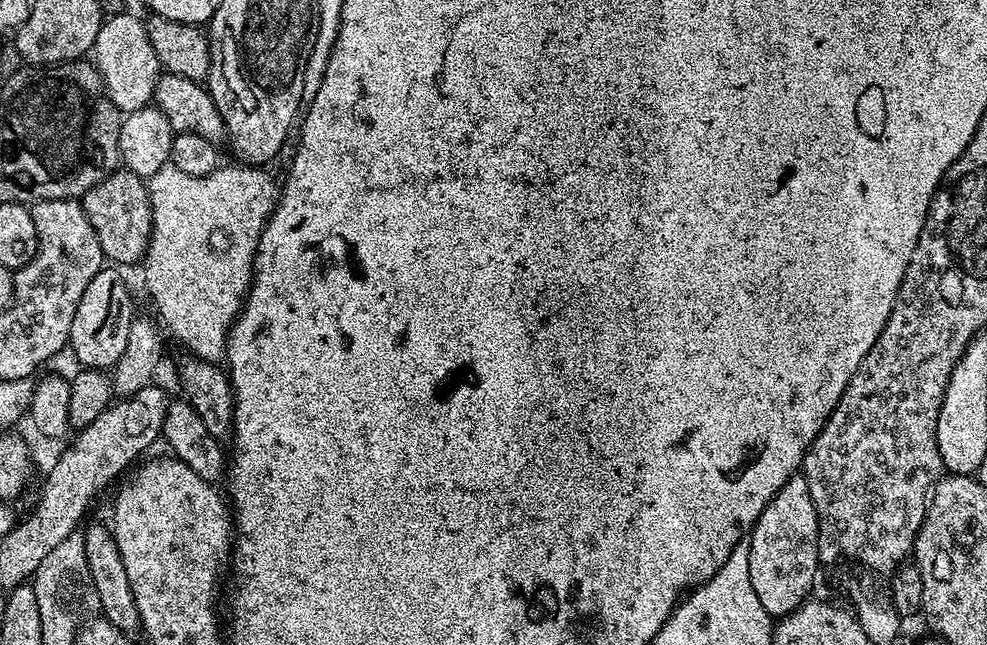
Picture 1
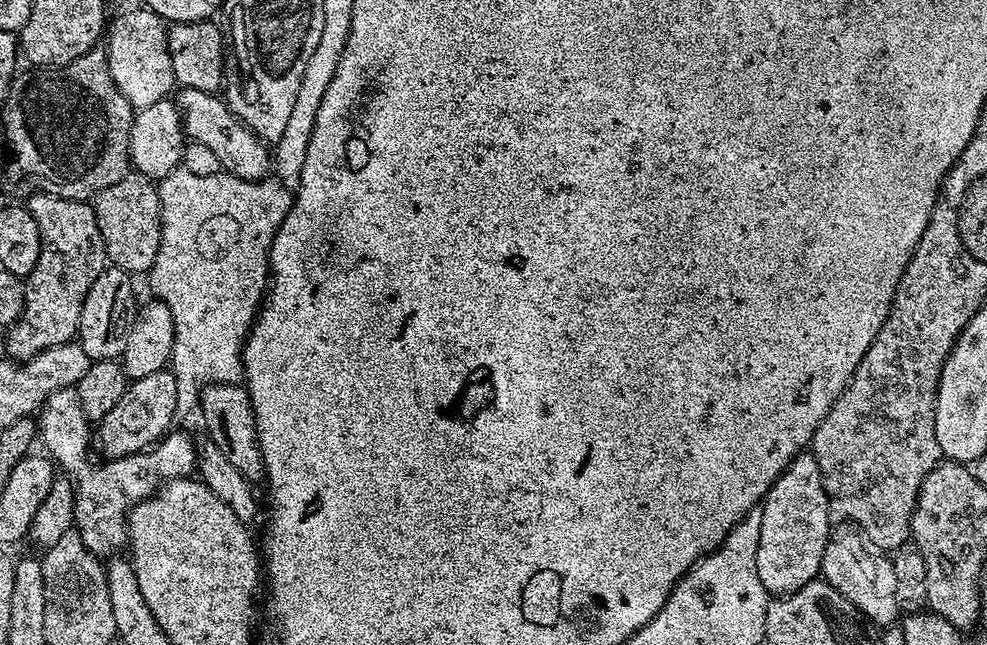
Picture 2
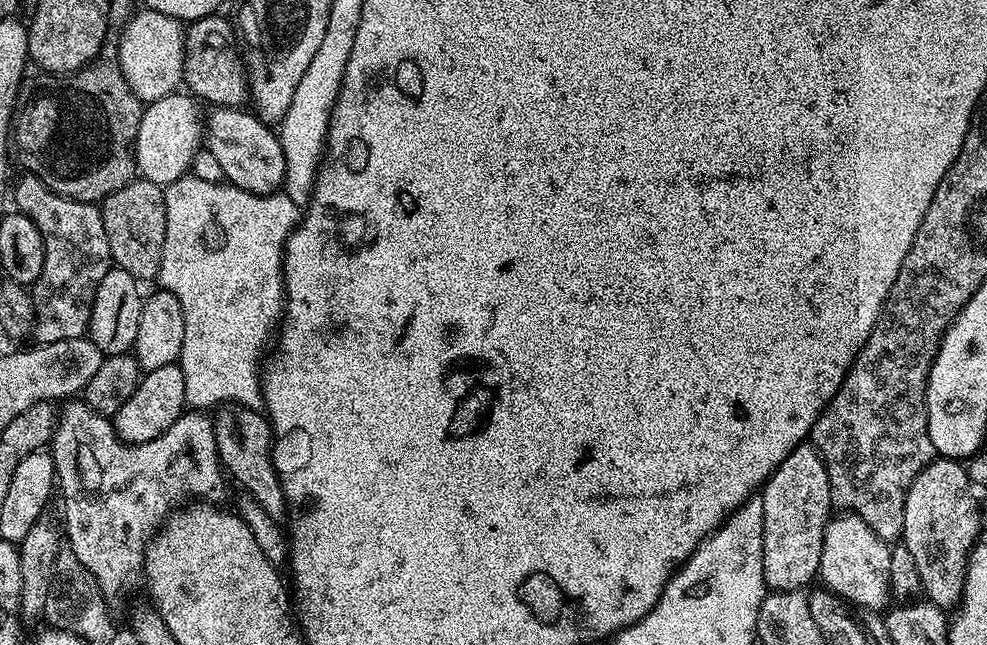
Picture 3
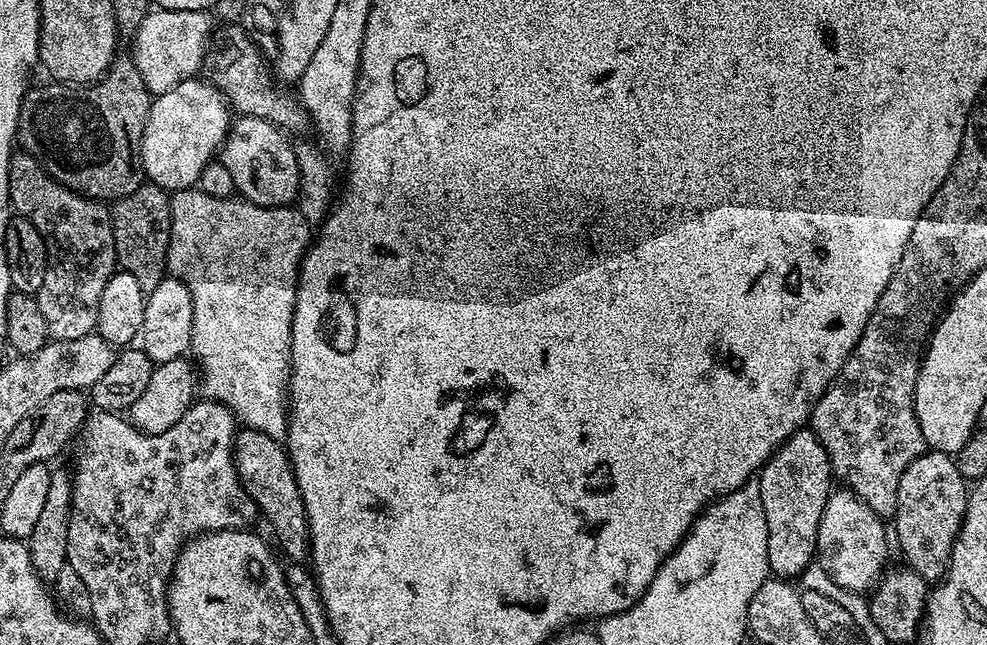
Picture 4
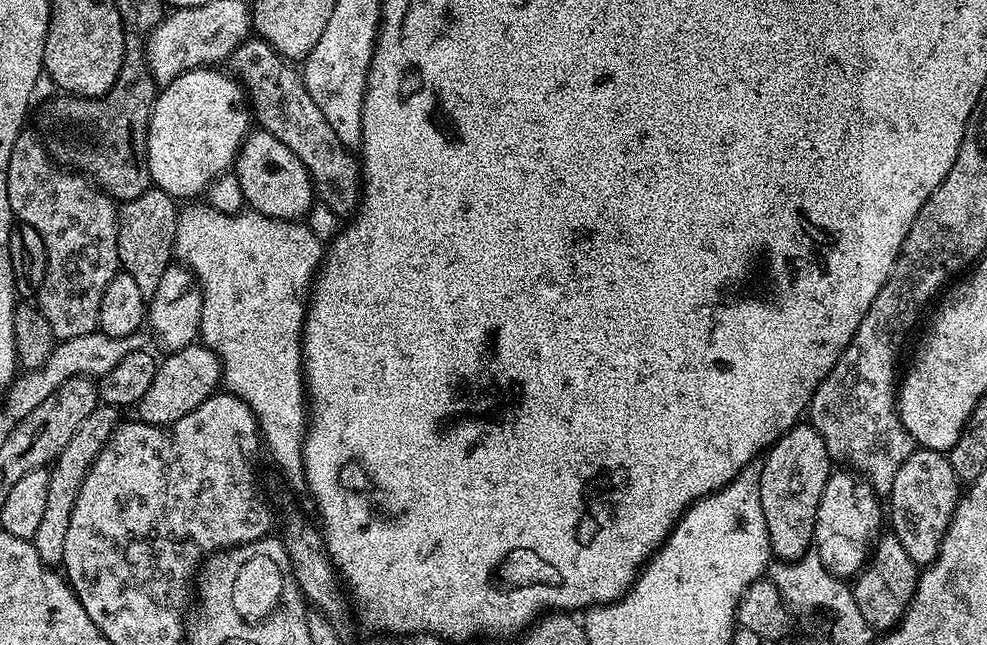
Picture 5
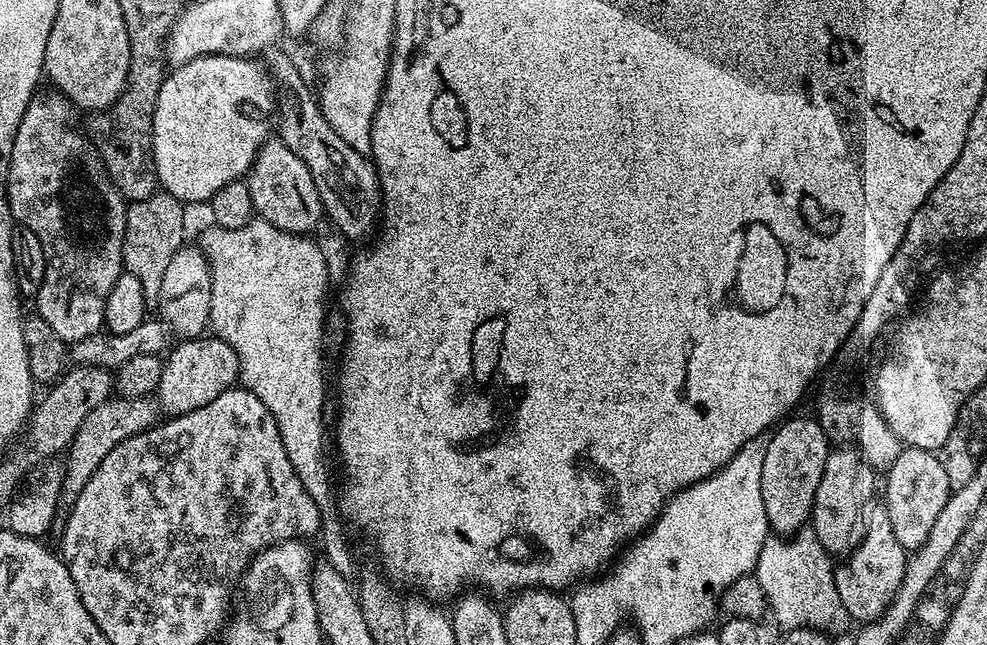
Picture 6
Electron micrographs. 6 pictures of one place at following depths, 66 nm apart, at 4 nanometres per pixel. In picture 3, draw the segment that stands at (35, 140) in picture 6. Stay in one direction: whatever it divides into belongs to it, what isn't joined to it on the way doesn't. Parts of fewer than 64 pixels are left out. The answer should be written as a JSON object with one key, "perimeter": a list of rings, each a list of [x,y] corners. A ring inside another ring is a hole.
{"perimeter":[[[34,174],[22,177],[17,184],[15,181],[14,196],[15,192],[15,211],[26,214],[26,218],[38,226],[46,250],[42,274],[38,274],[30,288],[36,311],[35,343],[42,345],[83,337],[88,331],[96,287],[112,264],[110,242],[106,242],[106,226],[102,226],[100,209],[96,204],[58,195]]]}

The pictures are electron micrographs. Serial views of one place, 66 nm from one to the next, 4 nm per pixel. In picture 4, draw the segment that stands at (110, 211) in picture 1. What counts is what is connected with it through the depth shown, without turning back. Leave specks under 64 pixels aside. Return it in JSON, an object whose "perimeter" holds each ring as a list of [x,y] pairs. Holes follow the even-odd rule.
{"perimeter":[[[151,182],[141,184],[134,194],[111,205],[112,229],[116,262],[123,271],[131,274],[147,294],[162,282],[168,272],[168,243],[172,225],[172,201],[169,193]]]}

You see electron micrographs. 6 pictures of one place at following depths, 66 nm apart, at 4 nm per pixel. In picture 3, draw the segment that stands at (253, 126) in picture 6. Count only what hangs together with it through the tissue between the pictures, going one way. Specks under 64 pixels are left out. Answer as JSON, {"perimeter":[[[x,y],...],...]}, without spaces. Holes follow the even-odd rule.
{"perimeter":[[[173,94],[167,96],[166,98],[158,98],[152,104],[147,105],[147,107],[145,107],[144,113],[142,114],[142,122],[138,126],[138,138],[136,139],[136,167],[138,169],[139,175],[143,177],[143,179],[149,180],[150,182],[154,182],[155,184],[159,184],[161,186],[167,186],[174,183],[174,181],[176,181],[178,178],[189,175],[192,163],[194,162],[194,158],[196,157],[197,152],[201,151],[202,137],[205,135],[206,132],[206,124],[205,121],[202,119],[202,112],[200,116],[201,105],[197,103],[197,101],[193,99],[191,95],[180,95],[181,94]]]}

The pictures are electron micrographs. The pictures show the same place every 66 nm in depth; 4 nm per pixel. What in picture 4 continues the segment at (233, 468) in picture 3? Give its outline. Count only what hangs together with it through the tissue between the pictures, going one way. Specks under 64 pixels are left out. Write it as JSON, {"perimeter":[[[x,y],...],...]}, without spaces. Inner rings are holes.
{"perimeter":[[[244,426],[237,433],[234,455],[242,486],[256,504],[259,515],[268,519],[268,524],[280,543],[279,551],[284,551],[289,556],[289,561],[307,561],[310,556],[308,515],[285,447],[274,438]]]}

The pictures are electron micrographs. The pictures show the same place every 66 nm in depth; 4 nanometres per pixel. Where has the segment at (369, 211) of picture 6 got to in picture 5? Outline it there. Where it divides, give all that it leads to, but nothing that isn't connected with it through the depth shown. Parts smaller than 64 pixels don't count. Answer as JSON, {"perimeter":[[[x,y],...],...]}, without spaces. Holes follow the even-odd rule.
{"perimeter":[[[249,38],[236,47],[230,57],[231,71],[244,85],[251,111],[263,131],[274,134],[282,146],[290,146],[294,154],[307,166],[315,195],[331,212],[348,218],[360,207],[362,195],[362,164],[347,152],[346,144],[331,128],[317,103],[304,85],[304,77],[291,63],[279,56],[267,42]]]}

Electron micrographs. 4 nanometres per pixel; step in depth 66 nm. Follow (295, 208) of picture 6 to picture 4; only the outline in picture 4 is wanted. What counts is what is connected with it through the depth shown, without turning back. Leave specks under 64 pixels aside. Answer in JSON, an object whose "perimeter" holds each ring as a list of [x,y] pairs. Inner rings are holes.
{"perimeter":[[[240,116],[231,121],[228,136],[220,146],[218,163],[226,166],[234,178],[236,192],[258,206],[283,208],[291,205],[300,194],[300,159],[281,129],[268,120]]]}

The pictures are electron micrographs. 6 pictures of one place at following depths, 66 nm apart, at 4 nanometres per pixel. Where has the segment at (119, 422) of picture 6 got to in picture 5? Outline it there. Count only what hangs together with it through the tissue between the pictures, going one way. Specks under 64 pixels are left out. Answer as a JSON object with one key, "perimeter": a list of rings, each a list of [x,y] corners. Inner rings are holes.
{"perimeter":[[[101,403],[90,414],[86,414],[82,426],[74,430],[74,438],[66,442],[62,454],[58,454],[50,465],[48,474],[50,486],[46,493],[46,506],[38,530],[31,539],[34,550],[38,550],[38,558],[42,558],[49,566],[63,565],[66,554],[66,530],[70,530],[70,514],[74,514],[74,502],[78,502],[78,490],[82,490],[82,482],[90,466],[116,431],[118,427],[116,416],[118,416],[117,409],[106,403]]]}

